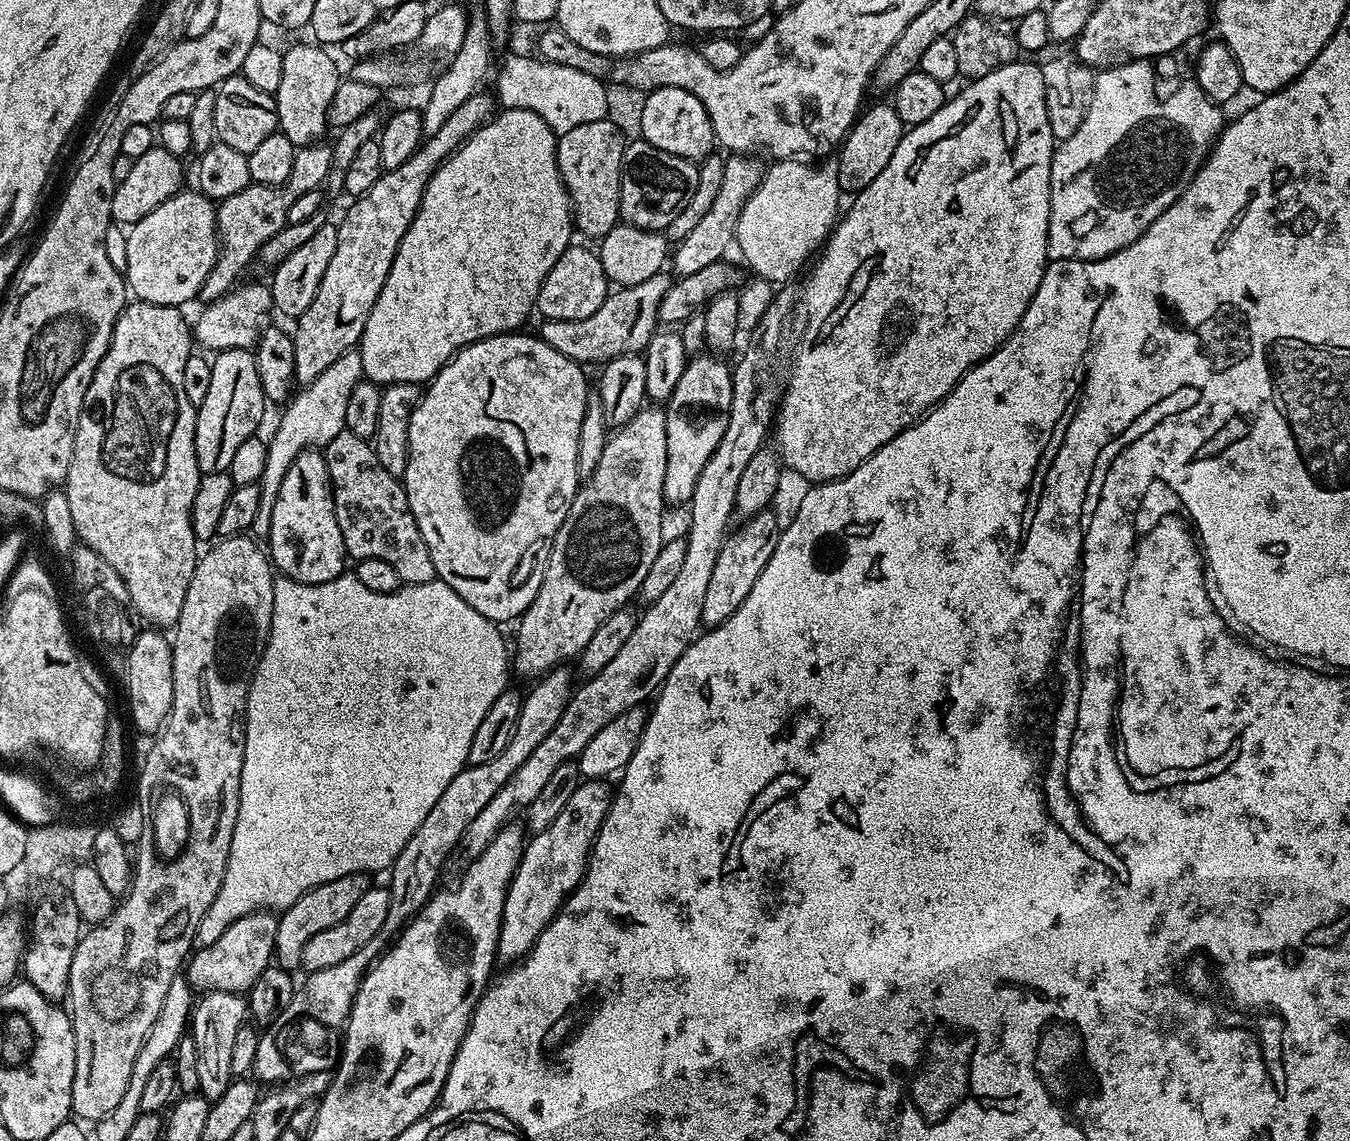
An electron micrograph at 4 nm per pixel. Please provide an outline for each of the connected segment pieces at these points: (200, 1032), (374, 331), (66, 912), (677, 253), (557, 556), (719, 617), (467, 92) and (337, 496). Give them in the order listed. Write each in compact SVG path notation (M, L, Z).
M206 992L195 1001L190 1017L190 1035L194 1038L194 1046L198 1046L199 1095L210 1102L217 1100L234 1079L230 1070L234 1038L238 1038L238 1030L245 1027L249 1016L248 1001L239 992Z
M505 108L497 111L491 120L481 124L444 163L436 168L436 173L428 180L425 195L418 206L414 222L410 222L404 235L404 242L398 246L398 254L386 278L386 286L382 286L382 294L378 294L378 302L374 302L374 310L370 310L370 318L366 318L358 351L367 379L381 386L398 382L424 386L439 374L442 365L447 364L467 344L472 344L475 340L484 340L488 336L502 336L523 329L520 327L527 322L528 315L533 315L538 290L542 288L542 282L546 282L546 274L554 270L554 262L562 258L562 254L574 240L572 199L568 197L564 180L560 177L558 170L557 139L557 133L552 132L550 126L538 114L530 110Z
M67 891L48 892L33 906L32 920L30 916L30 939L27 948L24 949L22 961L22 976L26 983L34 986L34 990L38 990L38 994L42 994L47 1000L60 1002L67 997L70 962L74 962L74 950L78 946L81 935L82 921Z
M732 154L725 159L726 171L722 178L722 187L718 189L718 195L715 196L710 210L706 210L702 222L698 222L698 226L694 226L694 230L690 230L686 238L679 240L671 253L670 268L677 277L694 274L727 257L728 247L733 247L736 238L739 215L764 177L765 169L762 166L760 168L759 163L761 164L761 161L752 154Z
M645 406L640 409L638 414L634 414L634 418L630 418L630 422L619 425L609 435L606 446L602 450L602 458L598 458L598 466L594 466L594 474L590 474L590 478L581 483L576 489L576 497L572 499L570 510L566 514L566 518L562 522L562 526L557 530L556 537L552 539L552 548L548 552L548 565L544 571L544 581L542 586L538 586L538 594L534 594L534 602L530 602L530 606L518 618L516 628L516 648L514 644L514 655L511 657L510 664L520 676L532 676L531 678L539 678L546 672L552 671L554 668L561 667L571 658L579 657L580 652L594 632L615 611L625 607L629 603L627 601L631 596L635 597L642 586L642 578L646 578L646 573L650 571L650 565L654 563L654 558L658 558L660 553L660 545L666 539L664 533L664 508L666 509L666 501L664 499L664 483L666 482L666 418L664 417L664 408L660 406Z
M765 510L747 517L740 529L729 531L722 550L718 554L718 562L714 562L714 574L710 574L710 586L706 586L706 598L702 602L702 621L705 625L725 624L746 602L746 594L754 590L754 582L758 582L758 574L766 570L766 562L770 562L770 554L774 554L774 546L778 546L778 538L782 531L782 520Z
M476 6L473 12L467 17L468 29L466 29L466 38L462 38L462 46L447 61L448 69L437 78L432 84L432 89L428 92L428 101L422 107L424 118L423 135L425 137L438 134L439 128L466 102L466 98L473 96L475 92L481 91L484 79L488 76L488 71L492 68L492 51L494 45L492 36L488 32L488 19L484 17L483 7Z
M345 430L325 444L322 451L330 474L334 514L338 518L338 530L342 530L345 553L353 561L382 558L382 562L390 562L405 585L425 584L437 579L434 558L430 558L418 522L414 522L403 483L378 462L375 447L358 438L358 434Z

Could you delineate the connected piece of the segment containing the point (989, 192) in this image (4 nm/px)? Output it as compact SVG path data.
M1007 64L990 74L965 83L965 88L956 97L945 99L942 110L926 122L911 125L898 142L894 158L886 162L886 170L870 182L861 192L851 197L852 205L839 217L838 223L828 236L820 261L812 268L808 281L802 288L802 308L808 311L808 321L792 360L792 377L783 389L778 411L774 417L775 447L780 459L808 482L841 480L850 474L866 458L870 458L886 442L912 427L929 408L935 408L952 388L977 362L985 360L1000 347L1009 334L1022 322L1026 306L1034 298L1042 282L1042 274L1050 263L1048 259L1048 227L1050 226L1050 170L1054 139L1050 118L1047 117L1046 72L1036 64Z

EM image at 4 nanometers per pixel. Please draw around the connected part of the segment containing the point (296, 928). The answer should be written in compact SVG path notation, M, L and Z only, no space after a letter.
M365 873L346 874L342 878L334 878L334 882L326 882L302 894L302 898L294 902L294 906L283 909L278 916L275 963L287 970L299 969L302 946L306 946L306 942L321 930L330 930L330 926L338 926L338 922L342 922L342 918L346 918L346 914L354 910L358 898L366 894L368 887L370 887L370 880Z

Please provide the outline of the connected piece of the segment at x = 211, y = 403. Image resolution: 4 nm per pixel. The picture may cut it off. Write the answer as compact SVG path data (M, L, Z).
M246 348L217 351L212 360L208 393L196 410L194 450L201 473L227 472L238 446L257 435L256 427L264 420L264 407L266 401L255 355Z

